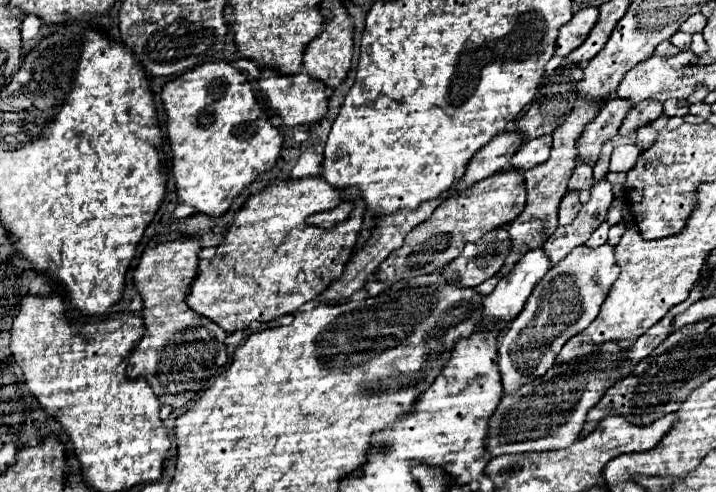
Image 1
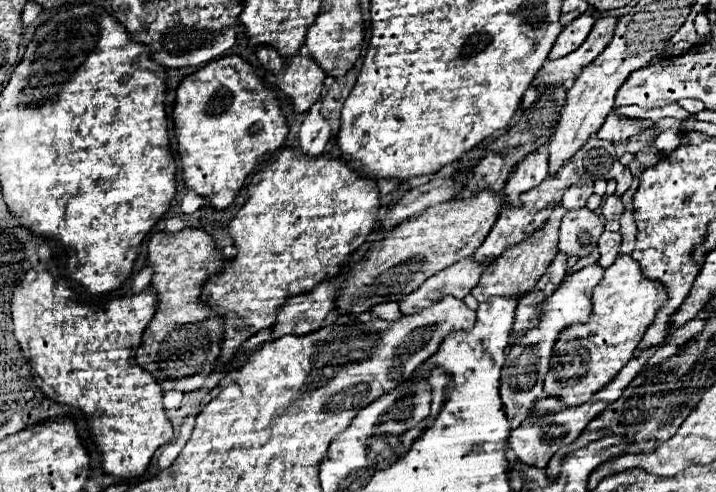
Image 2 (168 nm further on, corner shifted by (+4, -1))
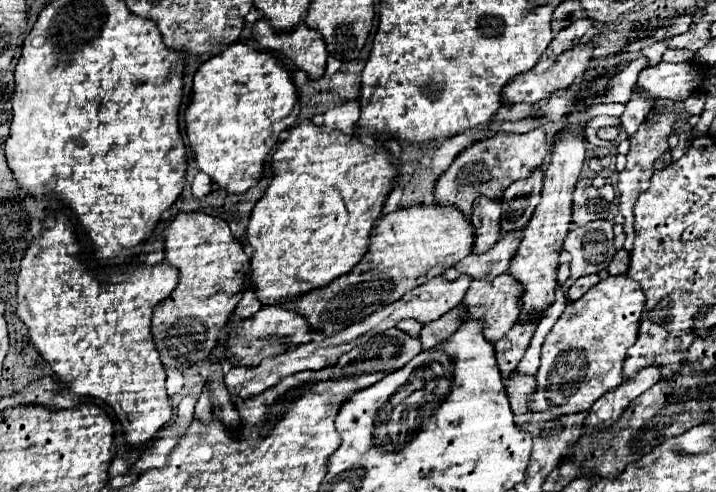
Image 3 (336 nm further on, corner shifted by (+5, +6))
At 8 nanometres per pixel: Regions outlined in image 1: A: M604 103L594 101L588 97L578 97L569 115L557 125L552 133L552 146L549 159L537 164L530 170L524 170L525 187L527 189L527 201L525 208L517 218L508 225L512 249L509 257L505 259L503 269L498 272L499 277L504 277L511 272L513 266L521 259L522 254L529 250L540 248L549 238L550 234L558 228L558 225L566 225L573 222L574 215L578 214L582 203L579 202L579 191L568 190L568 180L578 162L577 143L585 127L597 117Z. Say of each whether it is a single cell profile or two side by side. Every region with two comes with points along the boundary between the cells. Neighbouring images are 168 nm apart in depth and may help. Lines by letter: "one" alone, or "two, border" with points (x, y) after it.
A: two, border (567, 188), (561, 196), (557, 209), (558, 224)

